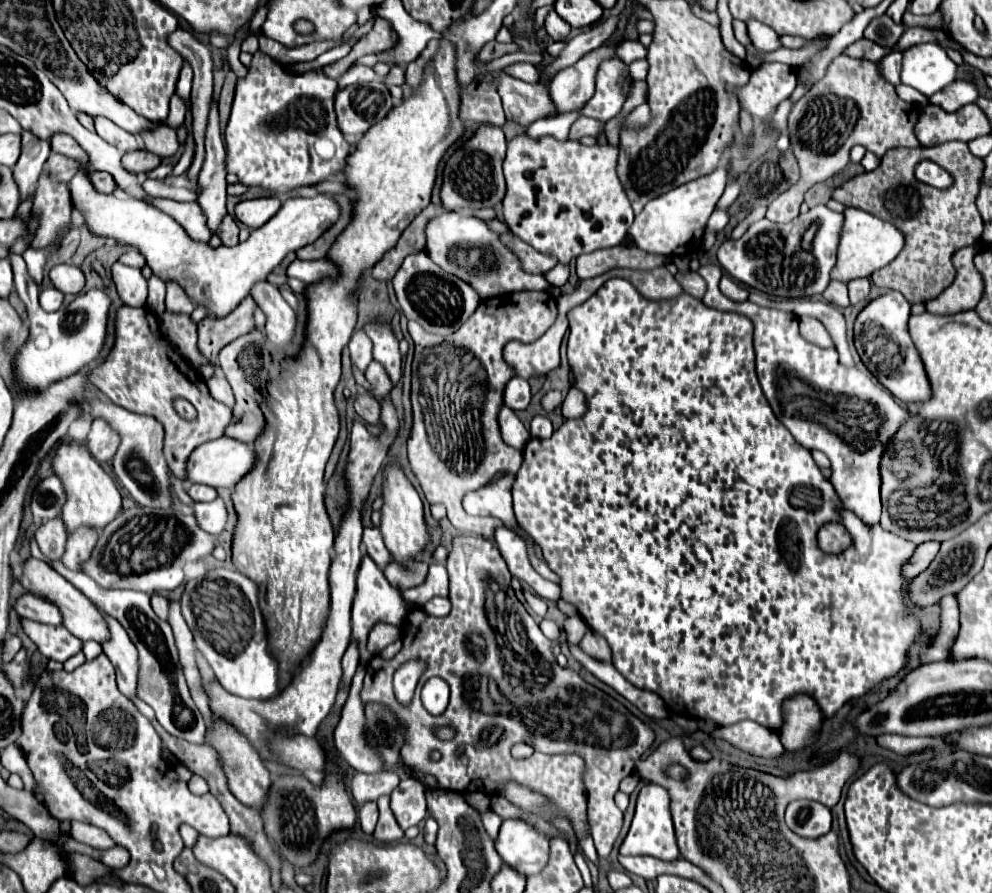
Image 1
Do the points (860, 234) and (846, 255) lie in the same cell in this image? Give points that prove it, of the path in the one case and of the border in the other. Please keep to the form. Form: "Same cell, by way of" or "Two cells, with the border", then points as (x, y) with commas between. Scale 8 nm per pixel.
Same cell, by way of (853, 245)

